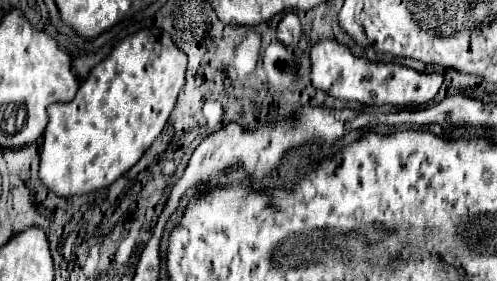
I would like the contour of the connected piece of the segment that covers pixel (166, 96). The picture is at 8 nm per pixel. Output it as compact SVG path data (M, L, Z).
M146 28L118 42L108 58L92 68L72 102L48 108L50 120L40 154L40 180L58 196L88 194L110 186L142 158L166 126L178 92L184 88L184 74L186 54L160 28Z

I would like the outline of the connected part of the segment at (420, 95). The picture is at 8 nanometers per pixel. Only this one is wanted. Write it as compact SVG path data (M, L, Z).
M336 40L318 42L310 52L310 64L310 82L316 90L322 90L332 98L352 100L364 106L422 106L436 96L438 88L444 82L444 76L440 72L422 74L398 64L372 64L368 60L360 60Z

